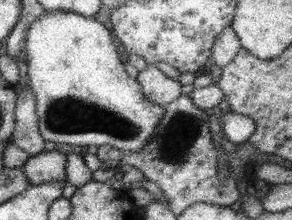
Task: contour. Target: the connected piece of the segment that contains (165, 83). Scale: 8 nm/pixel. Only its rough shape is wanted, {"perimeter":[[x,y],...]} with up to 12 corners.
{"perimeter":[[154,64],[135,77],[146,101],[158,106],[180,96],[178,81]]}

